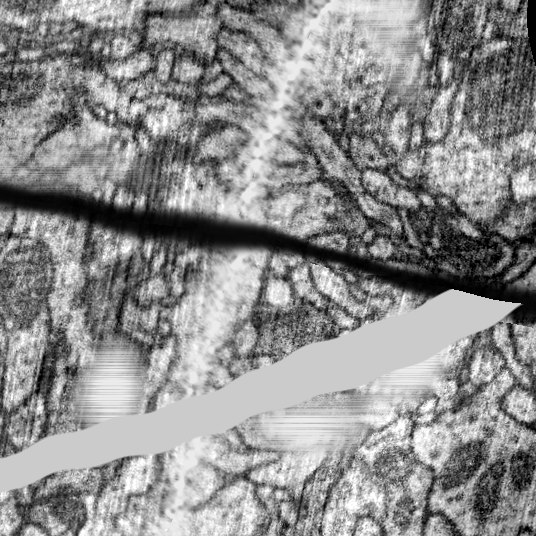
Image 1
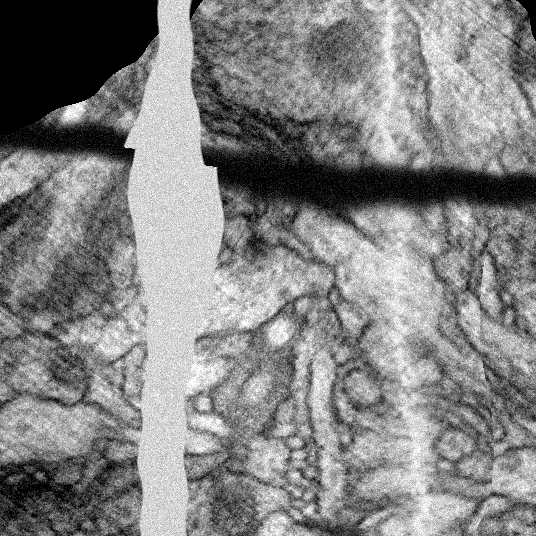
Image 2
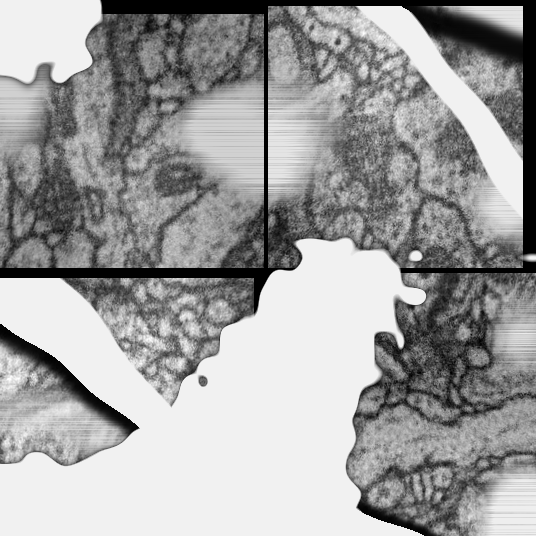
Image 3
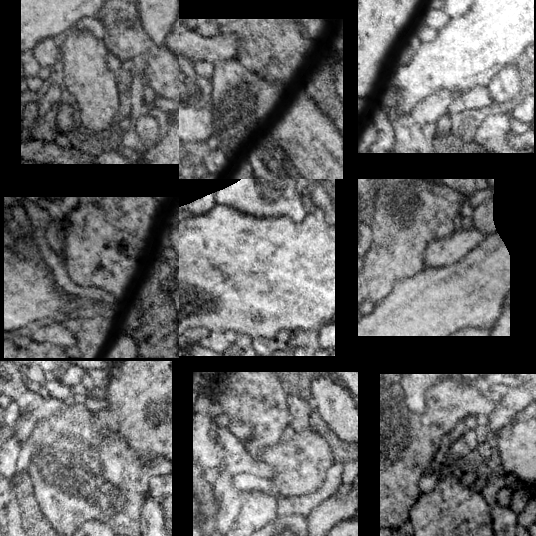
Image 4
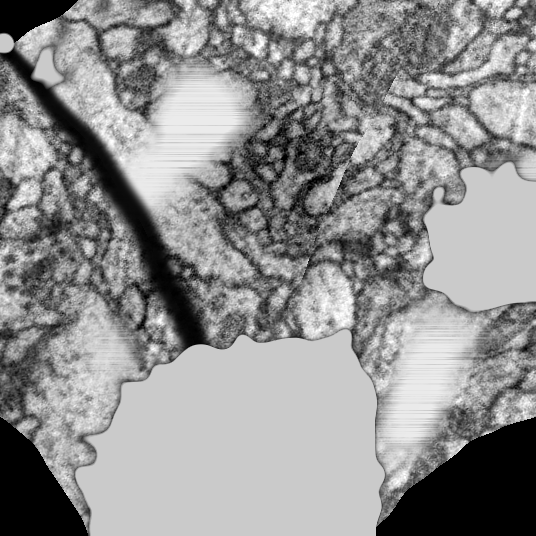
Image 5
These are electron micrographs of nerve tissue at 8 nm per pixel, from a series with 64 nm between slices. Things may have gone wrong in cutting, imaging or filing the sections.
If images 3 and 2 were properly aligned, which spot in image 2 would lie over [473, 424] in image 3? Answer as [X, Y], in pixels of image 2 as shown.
[500, 327]

